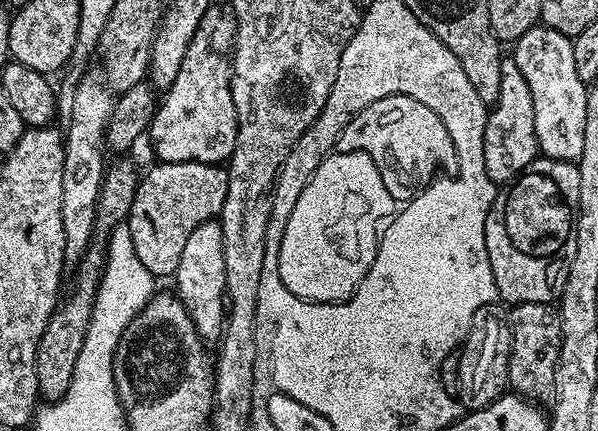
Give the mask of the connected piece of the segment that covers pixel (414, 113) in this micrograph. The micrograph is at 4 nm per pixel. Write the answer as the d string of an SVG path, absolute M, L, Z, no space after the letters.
M390 98L382 99L382 123L374 123L374 131L366 131L366 155L370 155L370 159L374 159L374 167L378 167L378 175L382 175L382 183L386 183L386 191L390 191L392 198L398 203L411 202L412 198L417 193L425 188L424 185L432 176L435 175L439 169L457 168L458 162L456 159L456 152L454 151L454 139L450 139L450 131L446 131L446 123L442 123L442 119L438 119L438 115L434 111L430 111L430 107L426 107L426 103L418 103L418 99L405 99L404 103L400 105L400 101L390 103Z

